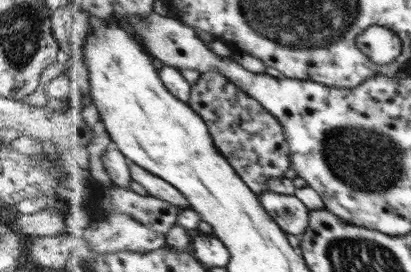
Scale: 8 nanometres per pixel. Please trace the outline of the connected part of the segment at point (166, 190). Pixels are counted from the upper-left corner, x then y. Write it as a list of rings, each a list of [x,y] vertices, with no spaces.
[[[129,161],[132,180],[138,182],[148,190],[148,194],[155,198],[161,198],[175,206],[190,208],[190,202],[181,190],[175,188],[166,179],[149,172],[146,168],[138,166],[135,162]]]

